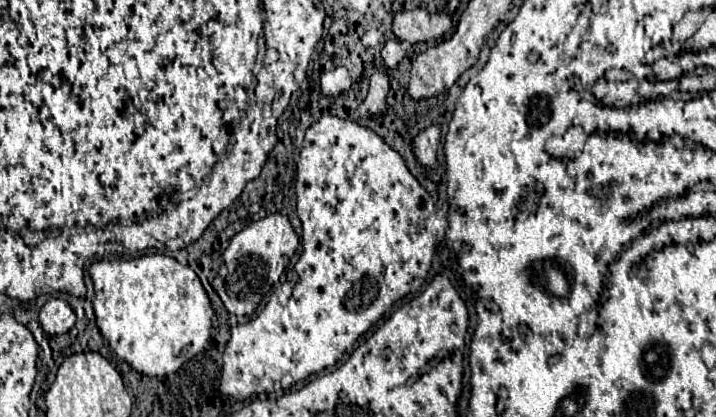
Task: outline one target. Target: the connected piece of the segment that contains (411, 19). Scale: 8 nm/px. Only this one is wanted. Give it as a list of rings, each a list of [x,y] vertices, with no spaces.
[[[416,8],[413,11],[399,11],[393,17],[393,33],[401,41],[421,43],[443,37],[452,27],[451,17],[445,13],[429,14]]]

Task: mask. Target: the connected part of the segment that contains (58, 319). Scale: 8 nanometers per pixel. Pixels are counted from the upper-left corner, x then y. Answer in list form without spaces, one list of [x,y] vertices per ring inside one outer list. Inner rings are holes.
[[[49,299],[39,313],[39,321],[45,333],[63,335],[75,325],[75,313],[65,301]]]

